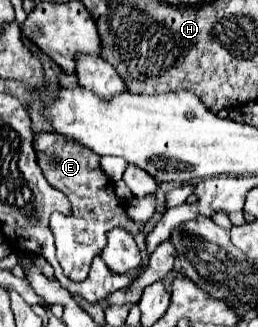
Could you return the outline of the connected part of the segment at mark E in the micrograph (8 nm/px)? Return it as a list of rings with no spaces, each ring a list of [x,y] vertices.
[[[37,132],[35,134],[35,150],[37,150],[37,162],[53,188],[67,194],[67,198],[73,204],[73,215],[65,216],[54,212],[50,217],[50,229],[57,246],[57,260],[65,272],[67,278],[81,282],[89,274],[91,260],[105,248],[107,238],[105,234],[115,228],[123,226],[131,234],[143,228],[143,222],[133,222],[125,216],[125,206],[119,200],[113,190],[111,180],[105,176],[105,172],[99,166],[99,156],[93,156],[89,148],[81,148],[81,144],[69,144],[69,140],[61,140],[55,132]]]

